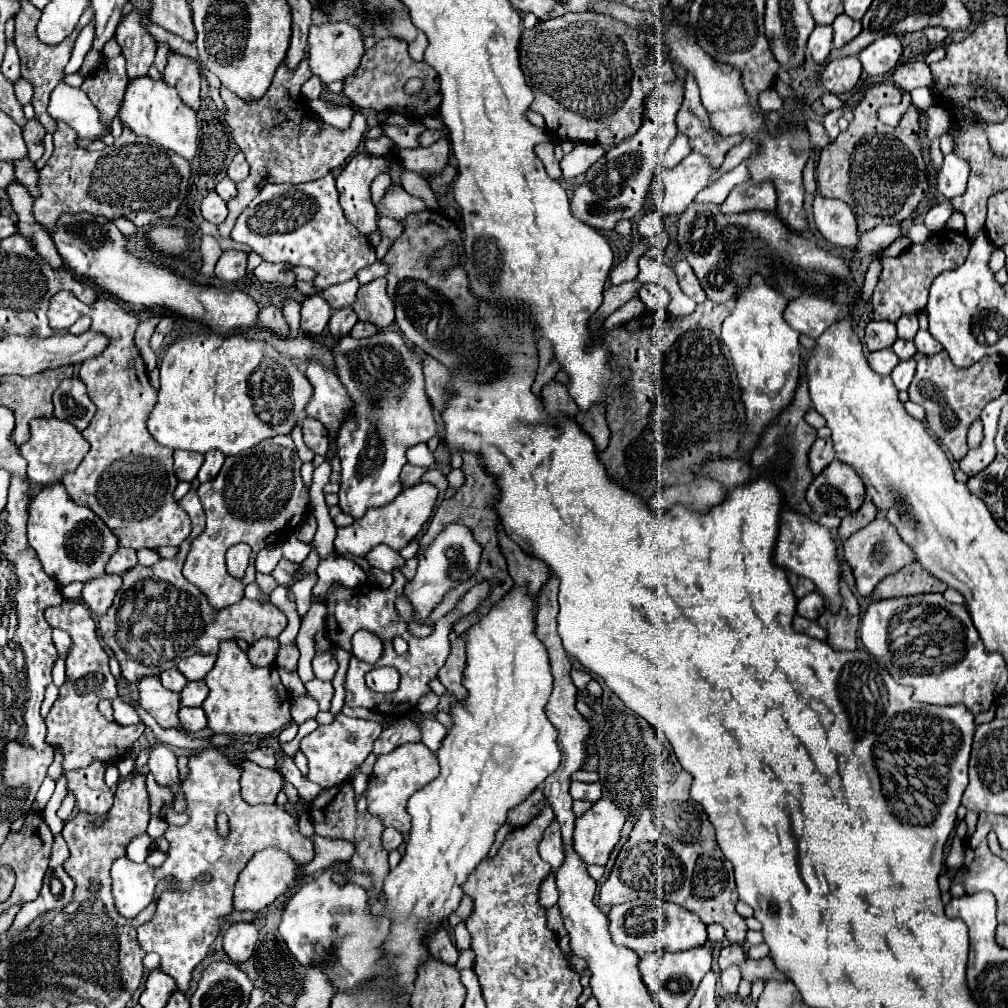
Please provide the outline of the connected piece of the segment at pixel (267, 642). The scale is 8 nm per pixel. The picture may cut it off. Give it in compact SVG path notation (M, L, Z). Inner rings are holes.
M260 638L250 646L248 658L254 666L270 666L276 660L278 648L280 644L276 638Z

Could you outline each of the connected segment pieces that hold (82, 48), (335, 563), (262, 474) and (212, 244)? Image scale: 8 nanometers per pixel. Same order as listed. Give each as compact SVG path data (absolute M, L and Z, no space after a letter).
M92 22L88 26L82 28L82 32L78 34L76 42L74 42L74 48L72 48L72 54L70 54L70 60L68 64L64 66L64 74L74 74L78 72L82 60L84 60L84 54L92 48L92 40L94 40L94 30L92 30Z
M332 552L328 558L320 560L318 584L314 586L312 594L318 600L318 596L322 596L330 588L330 584L334 584L334 582L340 582L342 586L356 588L360 584L366 584L366 580L368 580L368 576L364 574L364 570L356 562L350 562L350 560L342 558L340 554Z
M276 436L260 442L258 446L228 456L220 474L198 488L206 512L206 528L192 542L184 562L184 576L198 586L212 606L226 608L244 596L244 588L254 582L254 562L250 560L244 578L234 578L226 570L224 554L234 544L248 544L252 548L250 558L262 550L262 546L278 544L278 538L286 538L304 518L308 510L308 494L300 478L300 458L290 436Z
M202 236L200 254L202 254L204 264L202 264L200 270L202 270L206 276L212 276L212 274L214 274L214 264L216 264L216 260L220 258L222 252L223 250L220 249L220 244L218 244L216 236Z

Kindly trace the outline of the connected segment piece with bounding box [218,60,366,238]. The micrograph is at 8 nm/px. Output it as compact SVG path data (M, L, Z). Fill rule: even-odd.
M304 60L294 72L288 72L288 68L282 64L276 70L274 82L268 88L268 92L254 104L236 98L236 94L232 94L226 88L220 90L220 96L228 108L226 122L230 124L236 144L240 146L250 164L250 176L238 184L238 194L228 202L230 214L224 220L224 224L218 226L222 238L230 238L236 218L242 214L242 210L246 210L252 198L266 184L280 184L280 182L302 184L318 180L336 166L342 166L360 144L366 132L366 118L360 112L354 114L350 128L340 130L314 118L314 114L308 110L304 98L300 96L300 86L310 76L312 72L308 68L308 60Z

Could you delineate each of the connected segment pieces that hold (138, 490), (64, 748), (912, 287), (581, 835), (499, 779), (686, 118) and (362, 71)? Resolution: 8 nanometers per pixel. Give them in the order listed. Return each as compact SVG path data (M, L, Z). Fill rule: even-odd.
M100 298L94 306L90 306L88 316L92 318L90 330L104 334L110 342L100 354L84 360L78 372L80 380L86 384L90 400L96 404L96 414L88 428L82 432L82 436L90 444L90 452L86 454L84 462L76 472L64 476L64 486L78 506L90 508L96 516L104 520L104 524L116 534L120 546L128 546L134 550L156 546L180 546L190 534L190 518L184 510L180 510L178 502L174 500L174 490L178 486L178 478L172 468L174 450L160 446L146 430L146 420L152 408L156 406L158 392L150 386L144 362L134 344L138 318L126 312L118 302L110 298Z
M72 582L64 586L62 596L68 600L64 600L58 606L50 606L44 612L46 622L52 628L60 628L68 632L72 638L72 646L66 656L66 684L60 686L60 696L46 716L46 726L48 726L46 742L56 752L62 754L64 770L80 770L96 760L104 764L116 762L116 758L124 756L146 730L142 722L134 726L120 726L116 722L108 722L104 716L100 716L96 708L100 700L118 694L116 694L116 680L112 678L108 668L108 654L102 650L96 636L96 624L92 620L92 614L82 602L76 602L80 600L82 586L84 586L82 582Z
M940 230L934 232L924 244L912 244L910 250L902 252L896 258L882 256L882 272L878 278L878 286L872 296L872 306L874 306L874 320L888 320L888 322L898 322L900 316L904 314L918 314L924 310L926 300L928 300L928 288L932 280L952 268L958 268L964 264L970 252L970 240L954 230Z
M598 800L576 818L574 850L586 864L606 864L612 848L620 840L626 816L612 800Z
M512 588L496 608L466 632L468 662L464 670L464 686L468 688L468 700L464 706L454 704L450 710L454 726L436 752L440 774L408 800L406 808L412 816L410 840L400 864L390 870L382 888L388 902L388 908L382 910L382 914L392 920L386 950L392 954L390 962L398 970L398 984L402 988L412 986L416 966L428 958L422 938L458 908L462 898L460 884L488 856L494 834L506 822L508 810L524 802L524 798L528 798L528 794L560 764L560 750L556 746L558 734L544 714L544 704L552 692L552 674L546 648L534 636L534 606L536 602L524 588Z
M692 74L686 76L686 94L682 108L676 118L678 130L690 138L690 144L696 152L710 158L714 166L720 166L724 162L726 152L742 142L742 136L720 136L712 124L710 116L704 110L698 94L698 84Z
M392 36L378 40L374 44L374 48L364 52L358 70L344 80L342 96L346 96L352 104L356 104L360 108L372 108L376 112L378 110L402 112L402 114L416 116L416 118L422 118L426 114L438 114L438 106L442 100L442 94L438 88L438 74L432 68L428 68L428 64L414 62L408 54L408 44L404 40L392 38ZM414 76L424 80L424 88L418 96L410 98L404 92L404 84L406 84L406 80L410 80Z

